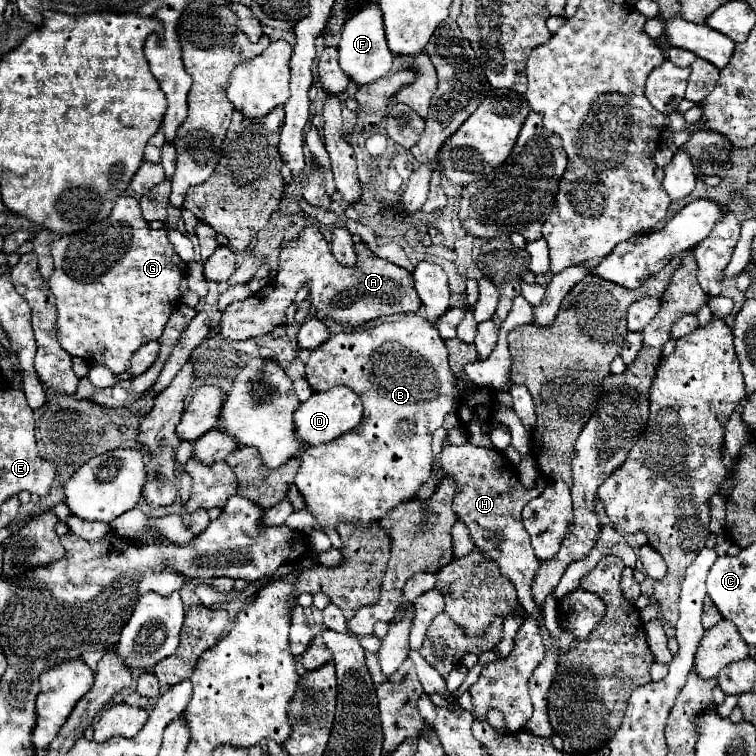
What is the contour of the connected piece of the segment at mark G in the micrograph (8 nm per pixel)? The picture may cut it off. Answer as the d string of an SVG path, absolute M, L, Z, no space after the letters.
M120 196L112 208L112 214L86 228L84 232L58 236L50 244L54 258L54 274L48 286L56 298L56 332L60 346L70 354L90 364L106 366L114 376L128 370L132 354L150 340L158 340L162 330L180 300L180 282L186 276L186 262L174 252L168 242L166 230L152 230L142 218L142 210L136 198Z

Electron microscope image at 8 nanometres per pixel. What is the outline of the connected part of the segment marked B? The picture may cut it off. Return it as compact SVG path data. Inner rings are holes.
M408 314L404 320L380 324L364 332L338 332L312 350L306 364L306 380L314 392L324 392L332 386L352 388L364 402L364 416L356 430L336 438L336 442L310 446L300 452L302 464L294 484L304 496L308 510L314 514L316 528L324 528L326 524L336 526L338 522L370 526L394 506L412 500L432 474L432 432L444 424L448 412L458 408L460 396L438 330L424 318Z

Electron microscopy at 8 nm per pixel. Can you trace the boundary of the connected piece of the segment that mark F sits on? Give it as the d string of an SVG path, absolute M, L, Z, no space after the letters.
M366 2L360 10L356 10L342 26L340 30L340 66L348 74L348 78L356 86L366 86L374 84L378 78L390 72L394 54L390 54L390 48L386 46L386 36L384 36L384 24L382 24L382 12L378 8L378 2Z

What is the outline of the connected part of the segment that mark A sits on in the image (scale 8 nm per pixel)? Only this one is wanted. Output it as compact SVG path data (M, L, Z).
M306 226L298 234L298 240L290 244L282 248L276 278L248 300L234 302L222 312L222 336L230 340L248 340L270 334L276 326L284 326L288 306L294 302L295 295L306 283L309 286L308 298L318 318L330 318L342 326L360 326L380 316L418 312L420 298L414 290L412 274L396 264L390 264L384 258L378 258L365 243L355 244L358 262L354 266L342 266L332 256L328 242L320 234L320 230L314 226Z

